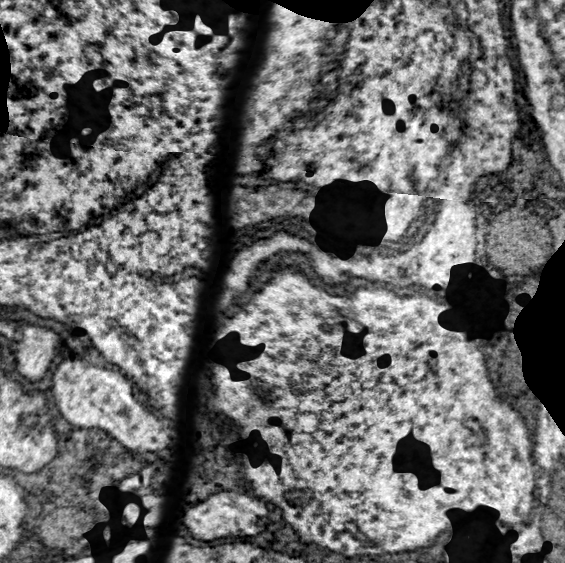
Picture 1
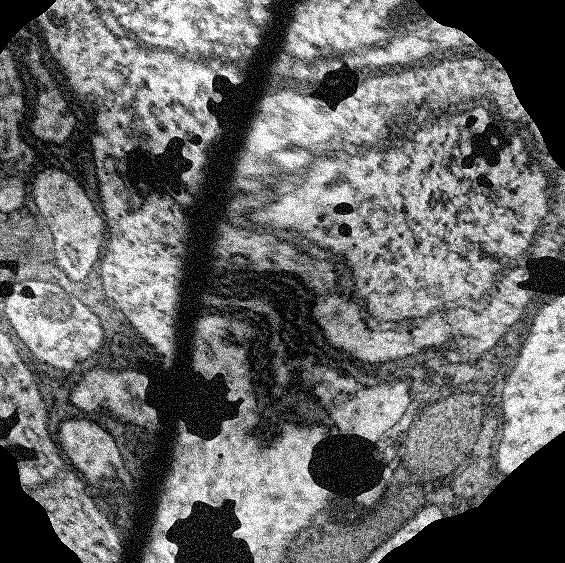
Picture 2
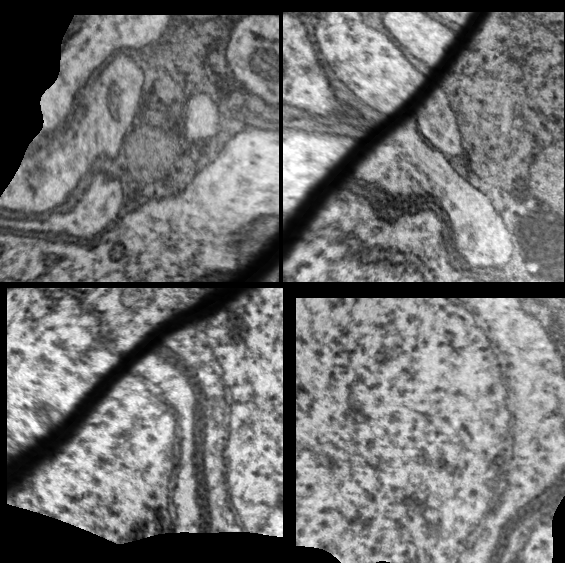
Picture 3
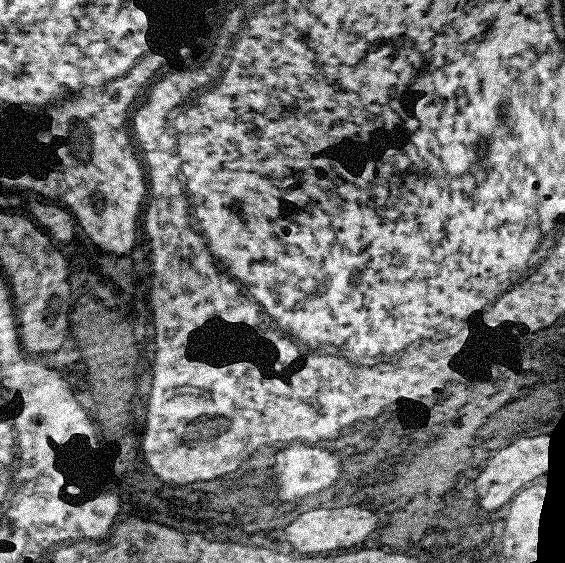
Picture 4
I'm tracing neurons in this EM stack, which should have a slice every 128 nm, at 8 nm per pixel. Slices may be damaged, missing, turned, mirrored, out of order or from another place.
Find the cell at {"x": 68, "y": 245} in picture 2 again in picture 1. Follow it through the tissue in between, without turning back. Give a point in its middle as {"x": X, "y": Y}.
{"x": 88, "y": 397}

